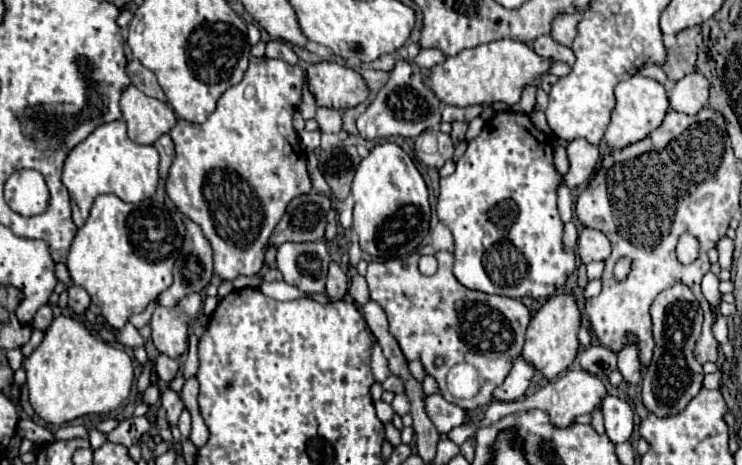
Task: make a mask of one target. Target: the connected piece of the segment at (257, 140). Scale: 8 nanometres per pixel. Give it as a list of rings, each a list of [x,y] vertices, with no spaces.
[[[250,58],[250,66],[238,86],[228,88],[216,104],[216,110],[202,124],[178,120],[170,130],[176,142],[176,158],[166,178],[166,196],[174,206],[202,228],[214,250],[214,274],[220,280],[236,280],[238,276],[256,276],[264,266],[268,238],[282,218],[288,202],[312,190],[306,170],[306,154],[300,148],[298,132],[292,126],[292,114],[302,102],[304,70],[284,60]]]

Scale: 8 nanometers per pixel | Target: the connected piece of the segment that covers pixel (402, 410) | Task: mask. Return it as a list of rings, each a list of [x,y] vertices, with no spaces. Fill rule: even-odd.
[[[396,394],[392,400],[392,408],[398,416],[404,416],[406,412],[410,412],[410,400],[406,394]]]

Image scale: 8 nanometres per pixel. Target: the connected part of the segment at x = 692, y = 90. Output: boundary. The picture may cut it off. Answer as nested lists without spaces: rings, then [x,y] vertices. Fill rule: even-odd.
[[[688,74],[670,92],[670,106],[676,112],[698,114],[708,104],[710,82],[702,74]]]

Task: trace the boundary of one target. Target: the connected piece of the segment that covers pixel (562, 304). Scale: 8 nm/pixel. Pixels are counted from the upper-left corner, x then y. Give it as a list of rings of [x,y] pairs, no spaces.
[[[564,292],[558,296],[552,296],[530,320],[530,326],[526,330],[526,344],[522,350],[522,356],[536,366],[546,378],[558,376],[562,370],[566,370],[572,360],[576,358],[576,352],[580,348],[578,330],[582,324],[582,312],[578,310],[576,296],[572,292]]]

